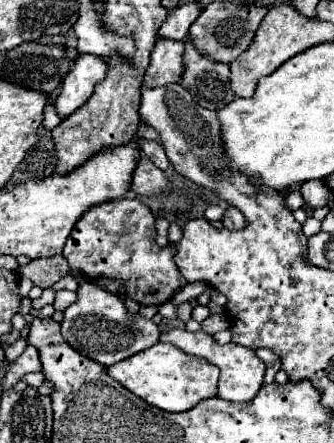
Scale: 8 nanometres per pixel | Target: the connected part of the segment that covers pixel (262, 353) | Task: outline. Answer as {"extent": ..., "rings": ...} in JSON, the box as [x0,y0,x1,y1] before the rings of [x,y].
{"extent":[255,348,281,382],"rings":[[[261,348],[261,350],[257,350],[255,352],[265,364],[267,364],[267,374],[265,374],[265,382],[273,382],[273,376],[275,376],[275,372],[281,368],[279,366],[279,358],[271,352],[271,350],[267,350],[267,348]]]}

